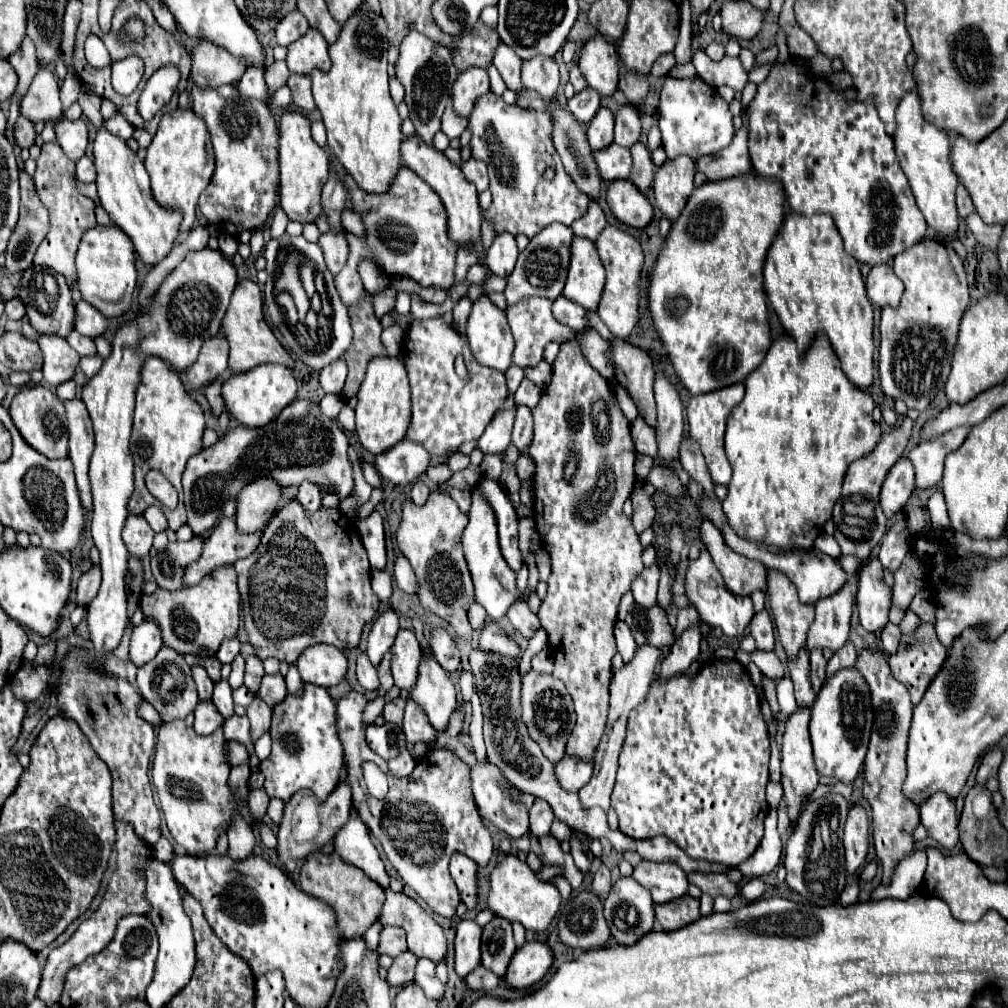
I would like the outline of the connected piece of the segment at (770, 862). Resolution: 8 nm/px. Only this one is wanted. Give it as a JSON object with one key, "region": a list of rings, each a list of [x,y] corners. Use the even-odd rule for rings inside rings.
{"region":[[[771,808],[765,818],[765,836],[761,840],[761,846],[757,846],[757,850],[745,862],[741,862],[737,870],[745,878],[765,876],[779,864],[781,850],[783,846],[781,846],[781,836],[777,832],[777,812],[775,808]]]}

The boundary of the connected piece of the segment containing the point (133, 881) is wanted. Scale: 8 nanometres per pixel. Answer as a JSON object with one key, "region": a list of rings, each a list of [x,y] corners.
{"region":[[[115,822],[117,826],[117,842],[115,842],[115,850],[117,850],[117,868],[115,874],[109,882],[109,888],[105,892],[105,898],[99,906],[99,910],[85,922],[81,922],[81,926],[77,928],[77,932],[59,948],[51,950],[51,954],[47,956],[45,968],[43,968],[43,976],[41,976],[41,984],[39,984],[39,992],[37,996],[47,1004],[55,1004],[59,1002],[61,990],[63,990],[63,982],[65,982],[65,974],[71,966],[83,962],[87,956],[93,956],[97,952],[101,952],[115,934],[115,926],[121,918],[129,916],[129,914],[147,914],[149,912],[149,904],[145,902],[145,892],[143,892],[143,876],[141,874],[133,874],[133,866],[137,866],[137,850],[151,850],[141,838],[137,838],[137,834],[133,834],[133,830],[129,830],[129,826],[121,826],[121,822]]]}

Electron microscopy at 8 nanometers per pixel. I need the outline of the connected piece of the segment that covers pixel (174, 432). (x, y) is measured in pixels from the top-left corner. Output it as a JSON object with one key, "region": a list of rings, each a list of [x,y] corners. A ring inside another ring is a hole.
{"region":[[[157,356],[145,358],[145,366],[141,372],[141,386],[137,388],[137,404],[135,404],[135,420],[133,420],[133,432],[131,432],[131,454],[135,460],[135,490],[133,498],[129,500],[131,514],[143,514],[147,506],[159,506],[163,514],[167,516],[169,528],[177,530],[187,522],[187,510],[185,504],[179,502],[175,510],[163,508],[157,498],[151,496],[145,484],[145,476],[151,470],[161,472],[175,490],[181,494],[181,474],[185,470],[185,464],[191,456],[195,456],[201,446],[201,436],[205,430],[205,418],[201,406],[187,394],[179,374],[167,364],[161,362]]]}

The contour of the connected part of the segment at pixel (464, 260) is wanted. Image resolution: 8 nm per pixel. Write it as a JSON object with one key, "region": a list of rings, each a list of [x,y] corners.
{"region":[[[467,248],[457,250],[457,276],[454,277],[453,285],[457,286],[457,284],[461,284],[465,280],[467,268],[471,264],[475,264],[475,262],[477,262],[477,258],[475,258],[475,254],[471,250],[467,250]]]}

